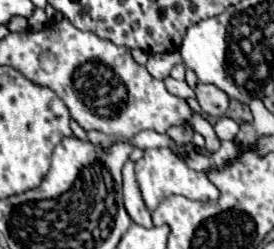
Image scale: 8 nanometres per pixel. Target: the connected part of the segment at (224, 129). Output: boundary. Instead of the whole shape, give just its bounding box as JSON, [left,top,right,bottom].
[214,117,240,141]

